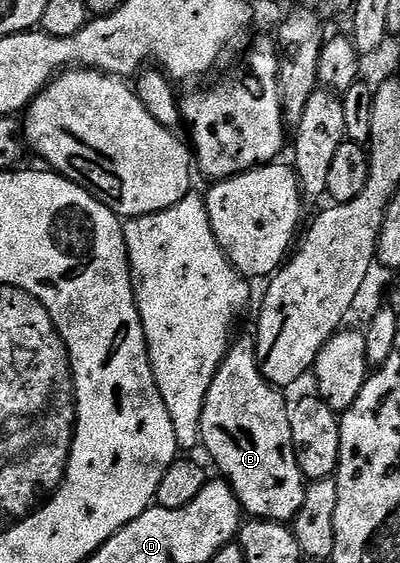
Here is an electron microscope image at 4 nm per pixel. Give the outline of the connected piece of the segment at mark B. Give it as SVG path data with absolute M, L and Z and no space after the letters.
M236 338L209 385L209 393L203 402L199 438L202 450L207 450L212 461L223 470L220 471L222 478L235 490L239 506L250 518L290 524L301 509L307 483L297 465L293 429L289 429L289 403L283 400L283 395L284 392L261 373L255 356L255 339Z

